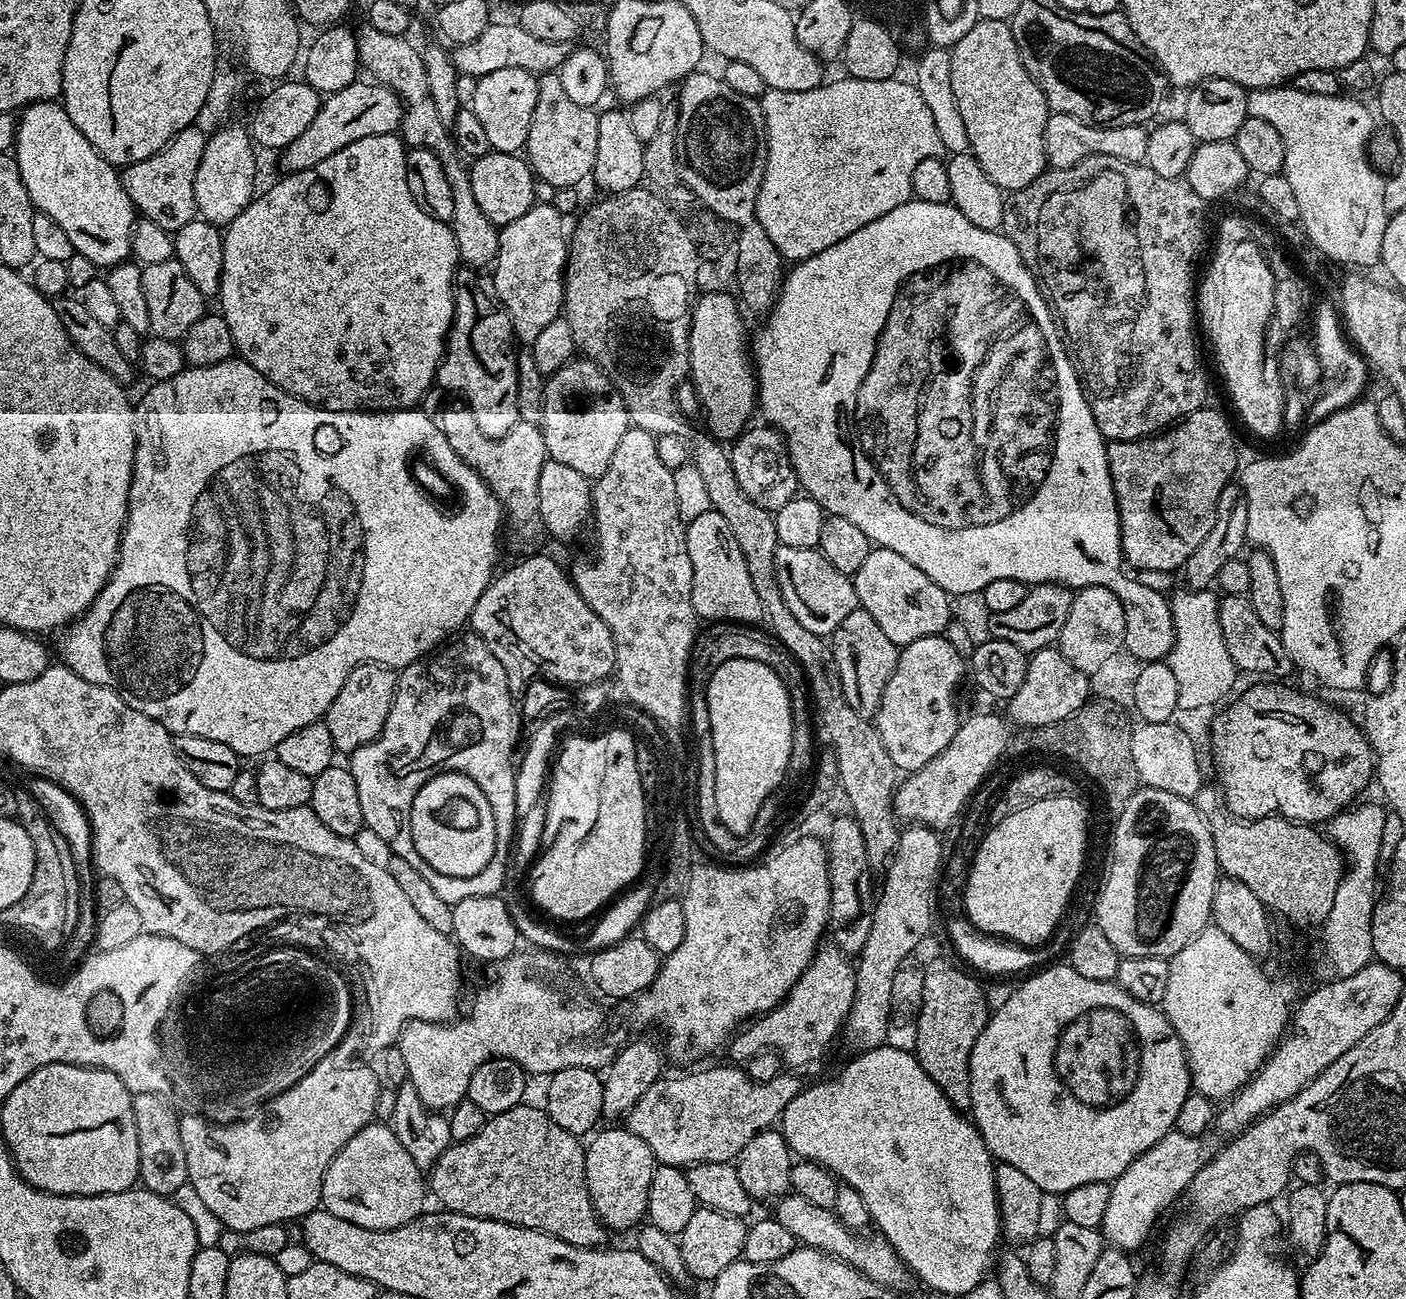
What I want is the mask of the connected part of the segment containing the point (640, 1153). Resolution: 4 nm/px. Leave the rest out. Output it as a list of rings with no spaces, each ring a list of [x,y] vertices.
[[[608,1126],[605,1132],[599,1132],[591,1137],[592,1141],[587,1141],[584,1149],[586,1186],[592,1205],[604,1227],[613,1233],[635,1229],[648,1211],[648,1191],[657,1166],[656,1159],[650,1146],[646,1146],[638,1134],[629,1132],[627,1127]]]

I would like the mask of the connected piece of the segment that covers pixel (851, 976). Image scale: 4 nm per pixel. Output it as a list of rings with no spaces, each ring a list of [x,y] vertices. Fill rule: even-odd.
[[[835,946],[821,947],[817,951],[816,957],[812,959],[812,964],[802,974],[802,978],[792,987],[790,994],[777,1008],[772,1008],[753,1019],[743,1030],[737,1031],[731,1037],[730,1049],[732,1048],[733,1061],[747,1062],[759,1052],[769,1050],[776,1053],[789,1069],[808,1068],[811,1064],[816,1064],[828,1052],[828,1047],[841,1035],[844,1021],[847,1020],[852,1003],[856,997],[856,970],[851,960],[845,953]]]

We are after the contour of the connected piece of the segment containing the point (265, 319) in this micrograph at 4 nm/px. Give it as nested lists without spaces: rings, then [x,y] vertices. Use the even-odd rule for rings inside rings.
[[[396,134],[390,136],[371,136],[370,138],[362,138],[362,142],[350,142],[350,146],[346,146],[342,150],[330,154],[330,158],[322,158],[322,162],[318,162],[306,170],[281,175],[282,178],[277,184],[270,185],[265,192],[263,189],[246,206],[246,210],[242,210],[242,214],[238,214],[238,218],[234,218],[234,222],[230,222],[223,229],[224,253],[222,254],[222,268],[218,287],[218,294],[220,294],[220,308],[218,308],[218,312],[219,315],[223,316],[226,326],[230,326],[230,334],[236,343],[236,352],[239,353],[247,364],[254,366],[254,370],[262,373],[274,386],[278,386],[284,392],[289,392],[291,396],[296,396],[308,404],[313,404],[315,408],[325,408],[326,410],[334,410],[335,412],[399,412],[401,410],[415,409],[419,405],[416,403],[427,394],[428,387],[433,387],[436,370],[440,367],[440,361],[444,359],[444,346],[448,339],[448,331],[452,325],[452,315],[456,309],[452,275],[456,272],[456,264],[458,265],[458,261],[460,260],[460,251],[452,233],[451,223],[426,214],[426,210],[422,210],[422,206],[418,206],[418,202],[414,202],[414,194],[410,194],[410,186],[406,183],[407,157],[406,145],[403,139]]]

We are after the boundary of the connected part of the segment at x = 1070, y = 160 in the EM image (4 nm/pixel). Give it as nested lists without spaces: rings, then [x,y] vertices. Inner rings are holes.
[[[1052,112],[1046,122],[1044,145],[1048,163],[1052,168],[1069,168],[1082,162],[1088,156],[1109,156],[1122,162],[1143,164],[1146,161],[1146,150],[1149,129],[1143,124],[1103,127],[1098,124],[1087,124],[1070,114]]]

